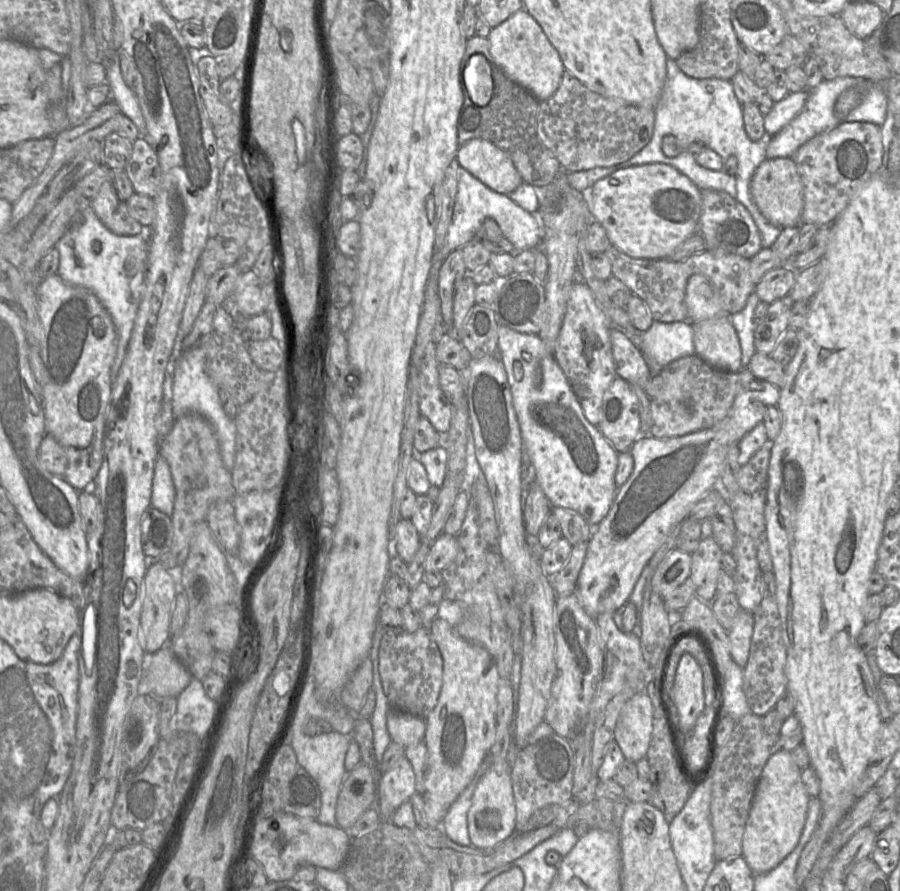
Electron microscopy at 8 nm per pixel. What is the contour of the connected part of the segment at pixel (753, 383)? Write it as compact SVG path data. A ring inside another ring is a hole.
M745 366L739 371L739 390L728 415L710 428L683 436L656 438L640 436L630 448L634 460L628 480L617 489L612 506L603 521L593 529L581 568L576 594L585 612L592 618L601 613L621 611L629 601L634 586L651 557L672 529L685 521L691 508L709 490L718 486L728 449L763 422L770 406L777 406L780 389L768 381L757 379Z

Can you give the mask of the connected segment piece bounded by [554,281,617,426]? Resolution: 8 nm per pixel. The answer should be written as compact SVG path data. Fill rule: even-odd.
M583 281L573 283L563 323L554 346L554 358L575 393L586 419L598 426L605 392L617 377L610 340L611 324Z

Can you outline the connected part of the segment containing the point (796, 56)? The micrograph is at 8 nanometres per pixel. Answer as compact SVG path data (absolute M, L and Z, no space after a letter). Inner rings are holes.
M787 33L781 42L769 53L762 56L777 70L802 66L808 58L804 46L791 34Z

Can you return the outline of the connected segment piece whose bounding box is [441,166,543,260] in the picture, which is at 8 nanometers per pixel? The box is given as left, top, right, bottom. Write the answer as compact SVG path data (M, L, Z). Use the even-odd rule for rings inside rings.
M461 166L457 169L457 181L457 195L453 215L444 247L441 250L441 256L444 260L453 250L461 249L472 239L476 238L478 235L482 235L482 224L485 218L488 217L497 222L503 236L514 246L514 252L528 249L540 249L543 236L542 229L540 229L537 221L530 212L512 201L509 195L491 190Z

